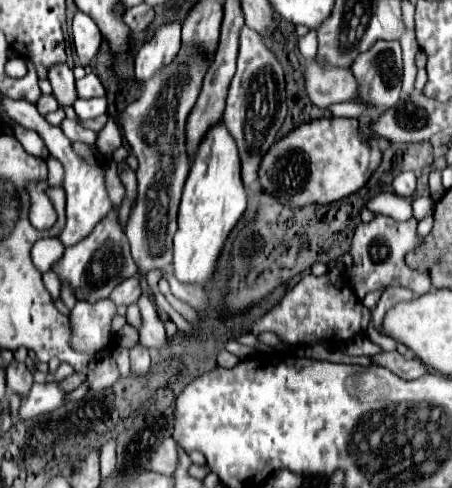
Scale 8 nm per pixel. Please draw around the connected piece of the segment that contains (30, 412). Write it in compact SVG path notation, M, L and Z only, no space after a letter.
M45 382L45 384L33 384L29 396L21 404L19 418L35 418L39 414L47 414L55 408L59 408L65 400L65 392L59 388L59 382Z

